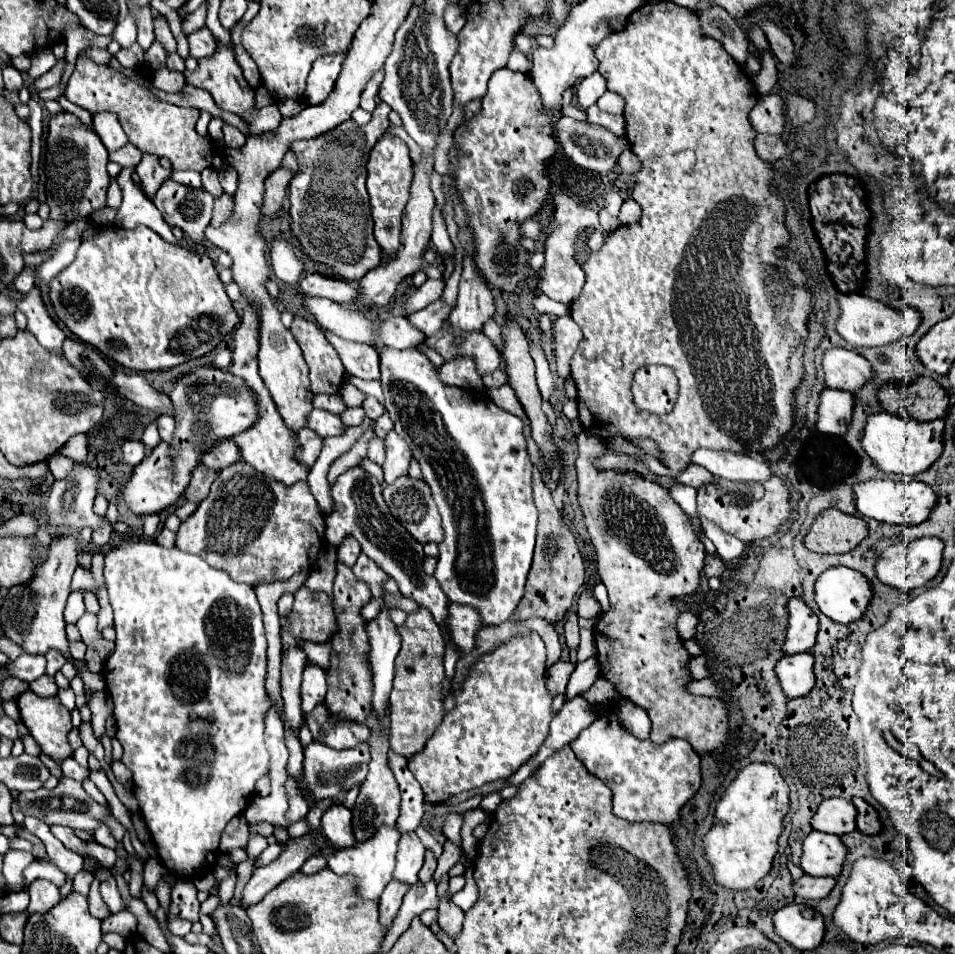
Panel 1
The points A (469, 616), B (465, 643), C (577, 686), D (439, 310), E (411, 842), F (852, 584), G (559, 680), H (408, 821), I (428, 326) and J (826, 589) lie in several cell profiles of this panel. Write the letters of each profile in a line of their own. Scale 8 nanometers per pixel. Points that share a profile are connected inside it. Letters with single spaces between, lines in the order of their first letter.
A B
C
D I
E
F J
G
H

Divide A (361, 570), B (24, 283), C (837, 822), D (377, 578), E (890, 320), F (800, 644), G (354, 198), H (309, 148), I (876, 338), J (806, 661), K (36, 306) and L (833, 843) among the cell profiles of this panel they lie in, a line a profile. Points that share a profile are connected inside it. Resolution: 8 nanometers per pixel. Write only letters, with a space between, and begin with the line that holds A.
A D
B
C
E I
F
G H
J
K
L

